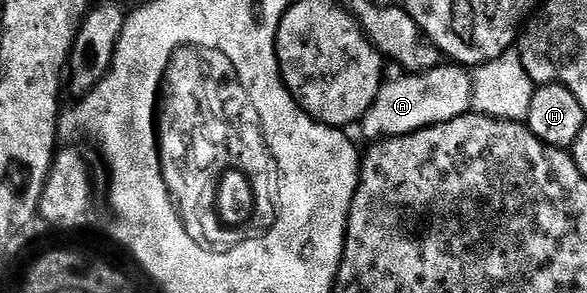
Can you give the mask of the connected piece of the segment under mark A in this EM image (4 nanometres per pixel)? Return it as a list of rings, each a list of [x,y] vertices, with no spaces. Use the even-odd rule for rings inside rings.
[[[455,62],[441,63],[429,72],[414,72],[385,81],[375,96],[370,110],[359,121],[365,141],[375,142],[386,137],[414,134],[459,116],[467,116],[472,108],[472,78],[467,67]]]

